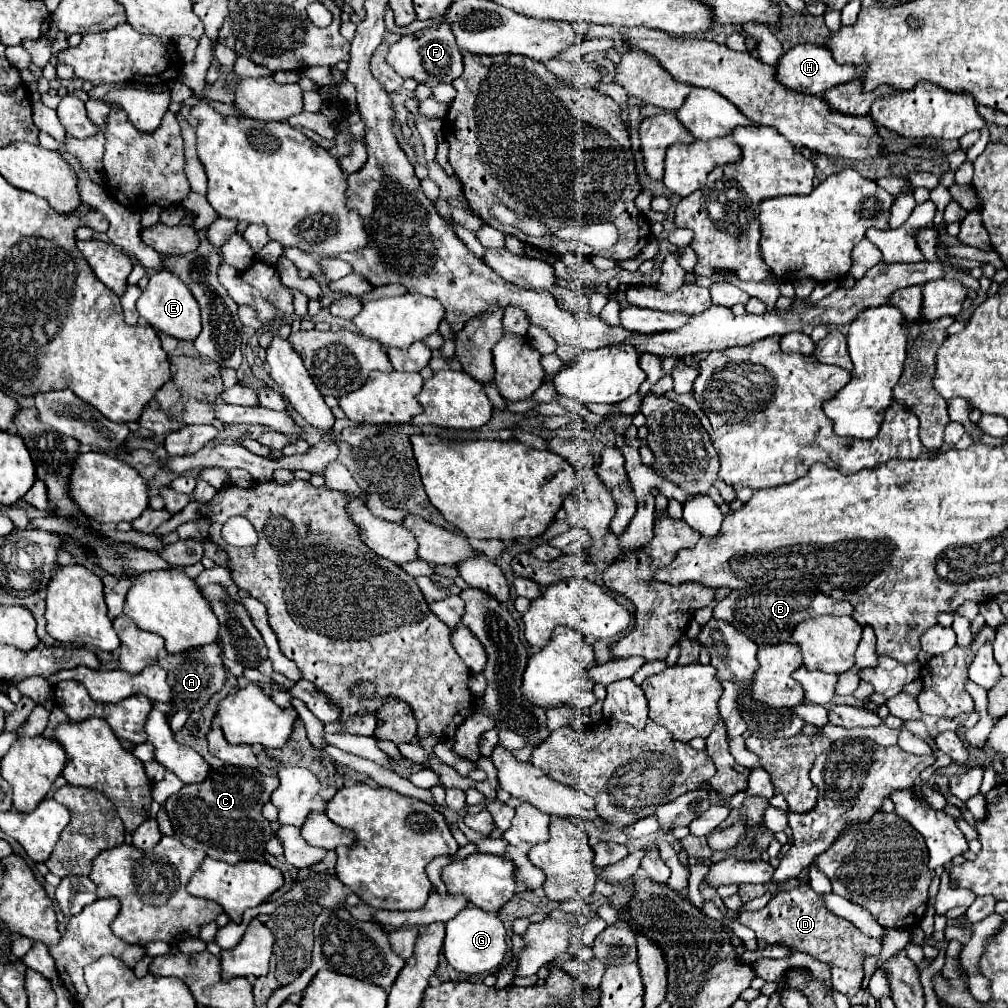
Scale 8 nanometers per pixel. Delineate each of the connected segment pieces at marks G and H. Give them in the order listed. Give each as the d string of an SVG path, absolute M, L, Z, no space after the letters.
M467 906L455 918L451 918L447 922L447 936L445 936L445 944L443 944L443 954L445 954L447 962L457 972L481 974L481 972L495 970L497 966L501 966L505 952L507 952L505 926L497 914L483 912L477 906Z
M797 44L795 48L791 48L789 52L785 52L785 56L779 60L779 68L777 68L777 80L781 80L781 84L785 84L787 88L793 88L795 92L803 92L803 94L823 94L825 90L851 82L855 78L861 78L861 74L865 74L867 64L861 66L853 66L853 64L837 64L833 60L833 54L829 48L821 46L821 44Z

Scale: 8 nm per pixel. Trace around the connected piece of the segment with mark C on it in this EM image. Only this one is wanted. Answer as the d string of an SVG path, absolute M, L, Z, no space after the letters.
M223 766L211 770L199 784L183 786L175 796L169 796L165 810L171 818L175 836L189 848L203 850L213 860L225 860L229 864L265 858L265 842L271 838L271 824L261 818L263 804L279 786L277 774L261 768Z

